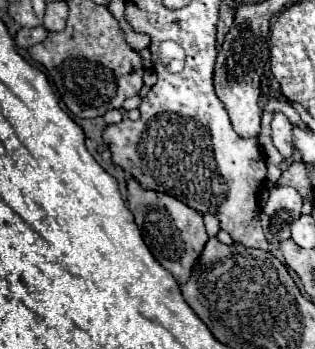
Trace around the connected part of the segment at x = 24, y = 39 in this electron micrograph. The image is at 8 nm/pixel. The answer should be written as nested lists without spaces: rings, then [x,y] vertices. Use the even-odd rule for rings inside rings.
[[[40,25],[40,27],[32,27],[32,29],[22,27],[22,29],[18,31],[18,35],[16,35],[16,45],[22,47],[22,49],[28,49],[28,47],[44,41],[46,37],[48,37],[48,29],[44,29],[42,25]]]

